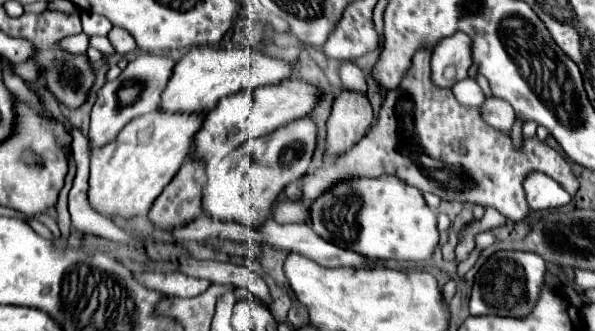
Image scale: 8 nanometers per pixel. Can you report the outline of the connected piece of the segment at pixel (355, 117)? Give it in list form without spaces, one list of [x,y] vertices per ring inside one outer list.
[[[342,91],[332,103],[332,113],[328,117],[326,153],[342,155],[352,145],[356,145],[372,125],[372,107],[368,99],[354,91]]]

